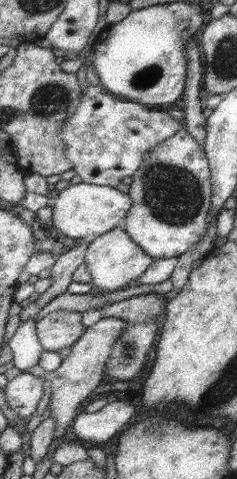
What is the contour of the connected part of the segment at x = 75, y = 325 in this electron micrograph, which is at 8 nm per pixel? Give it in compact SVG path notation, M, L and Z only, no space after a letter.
M61 309L46 315L38 324L38 334L45 350L54 352L74 347L87 330L82 322L82 312Z

